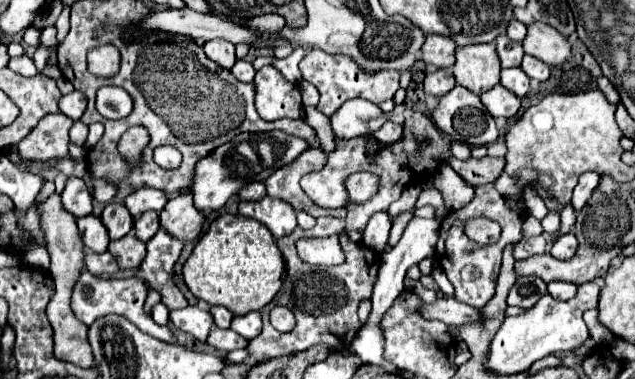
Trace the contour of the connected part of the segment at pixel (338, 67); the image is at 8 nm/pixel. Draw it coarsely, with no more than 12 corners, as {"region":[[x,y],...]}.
{"region":[[320,49],[300,61],[328,117],[348,99],[392,99],[398,71],[358,73]]}

